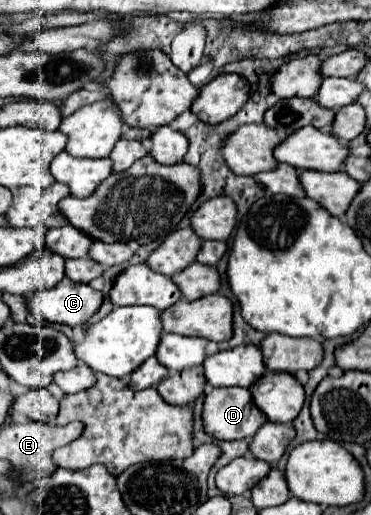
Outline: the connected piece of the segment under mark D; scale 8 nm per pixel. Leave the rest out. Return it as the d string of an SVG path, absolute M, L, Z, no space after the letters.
M226 387L214 389L204 399L204 413L202 413L204 429L208 435L220 441L234 441L234 439L252 439L256 431L268 421L268 417L254 405L252 393L244 387Z

